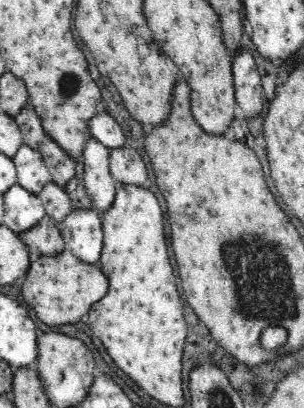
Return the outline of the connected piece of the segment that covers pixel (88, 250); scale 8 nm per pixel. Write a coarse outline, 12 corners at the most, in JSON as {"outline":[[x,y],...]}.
{"outline":[[73,209],[57,222],[65,247],[93,264],[101,257],[101,212]]}

